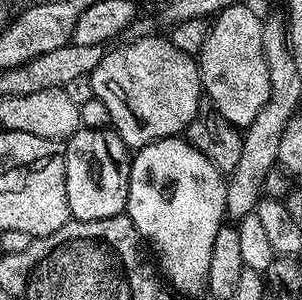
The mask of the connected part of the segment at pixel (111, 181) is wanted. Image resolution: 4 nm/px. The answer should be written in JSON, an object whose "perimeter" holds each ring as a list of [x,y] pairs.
{"perimeter":[[[80,128],[64,142],[65,186],[69,215],[74,221],[98,221],[125,213],[129,190],[131,150],[108,129]]]}

